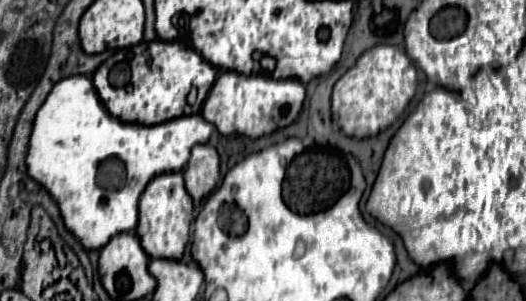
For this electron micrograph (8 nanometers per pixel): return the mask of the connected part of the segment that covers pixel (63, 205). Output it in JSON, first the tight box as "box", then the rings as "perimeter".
{"box":[27,76,213,250],"perimeter":[[[69,76],[69,78],[63,78],[59,80],[53,90],[49,92],[47,100],[43,102],[43,106],[39,108],[37,116],[35,116],[35,122],[33,122],[33,134],[31,134],[31,142],[29,142],[29,150],[27,150],[27,174],[37,180],[49,194],[51,198],[57,202],[59,210],[61,210],[61,216],[63,220],[67,220],[67,230],[71,230],[77,240],[83,244],[85,250],[97,250],[97,248],[103,248],[107,244],[107,240],[111,240],[111,236],[115,234],[121,234],[121,232],[129,232],[137,226],[137,202],[139,202],[139,196],[141,192],[145,190],[147,182],[157,176],[157,174],[163,174],[163,172],[181,172],[183,166],[187,164],[189,156],[191,156],[191,148],[197,144],[197,142],[207,142],[209,136],[213,132],[213,124],[209,124],[207,120],[203,120],[201,114],[191,114],[191,116],[181,116],[181,118],[175,118],[175,120],[169,120],[169,122],[161,122],[161,124],[155,124],[155,126],[141,126],[141,124],[125,124],[113,116],[109,116],[109,112],[105,110],[103,102],[99,100],[99,96],[95,94],[95,86],[93,82],[87,78],[87,76]]]}

